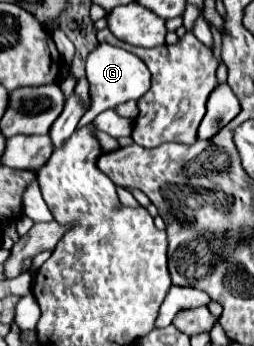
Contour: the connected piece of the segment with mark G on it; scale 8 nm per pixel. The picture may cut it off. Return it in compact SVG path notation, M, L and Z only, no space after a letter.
M100 43L86 59L86 77L90 81L90 95L92 95L92 107L79 121L77 129L91 123L98 113L106 109L114 109L120 103L126 103L130 99L140 99L150 89L150 71L144 65L144 61L120 47L112 47L108 43Z

